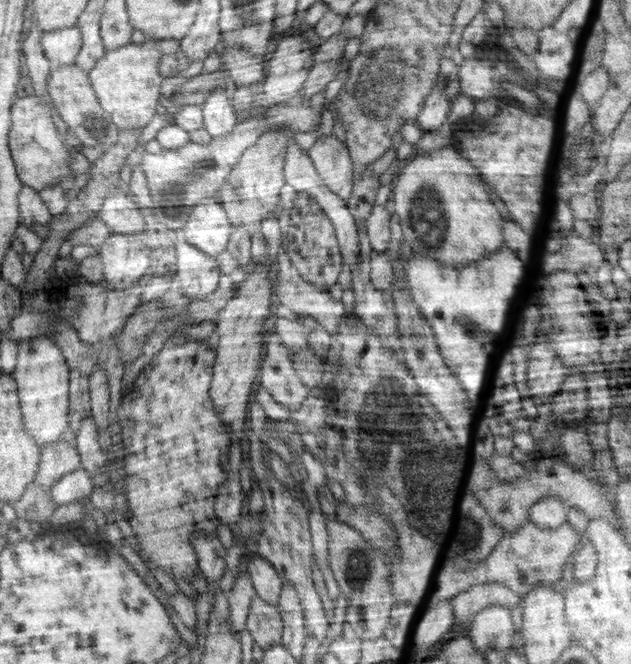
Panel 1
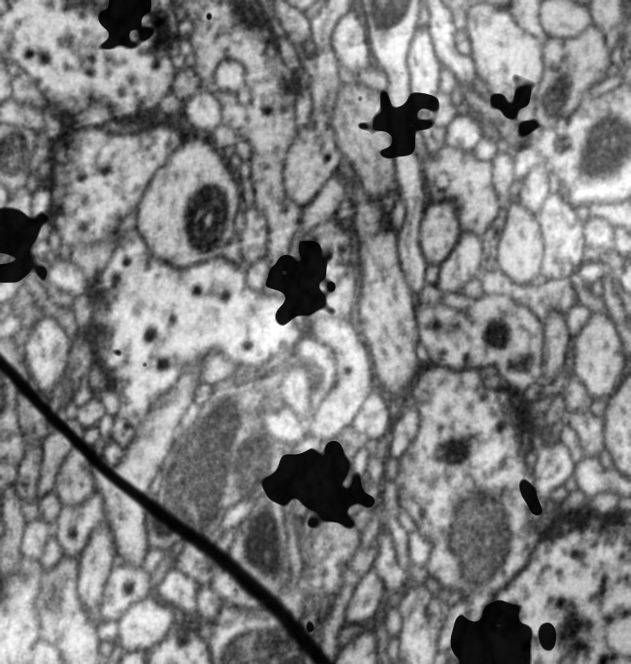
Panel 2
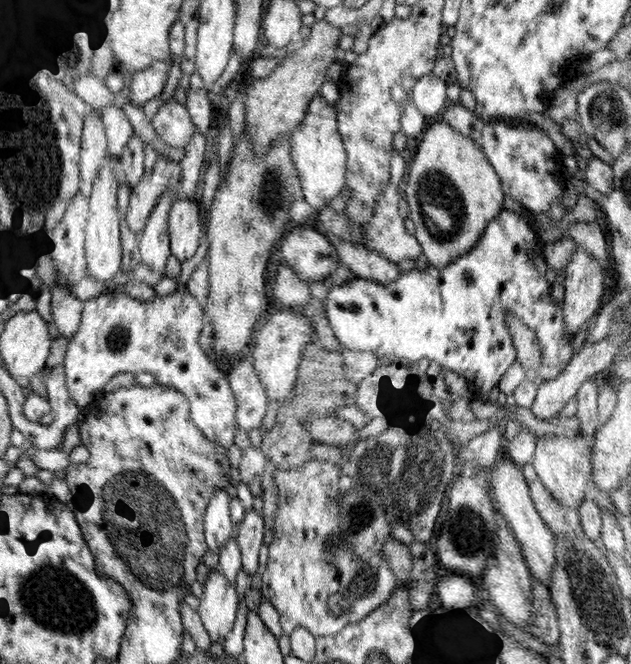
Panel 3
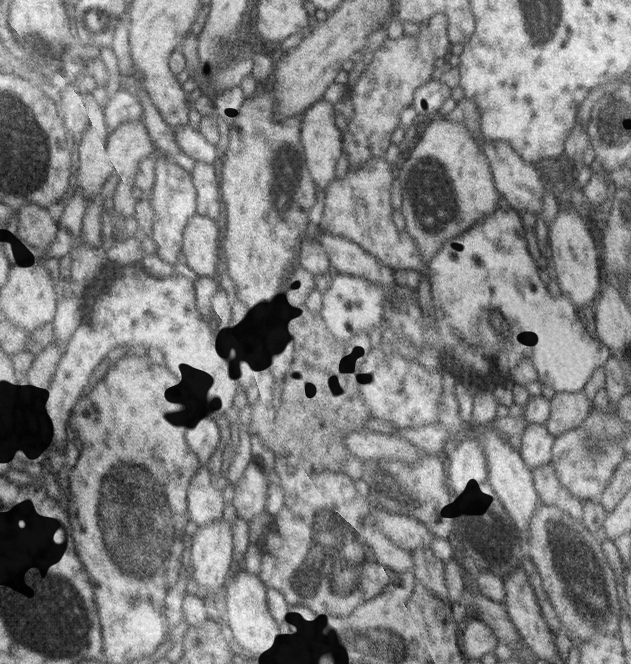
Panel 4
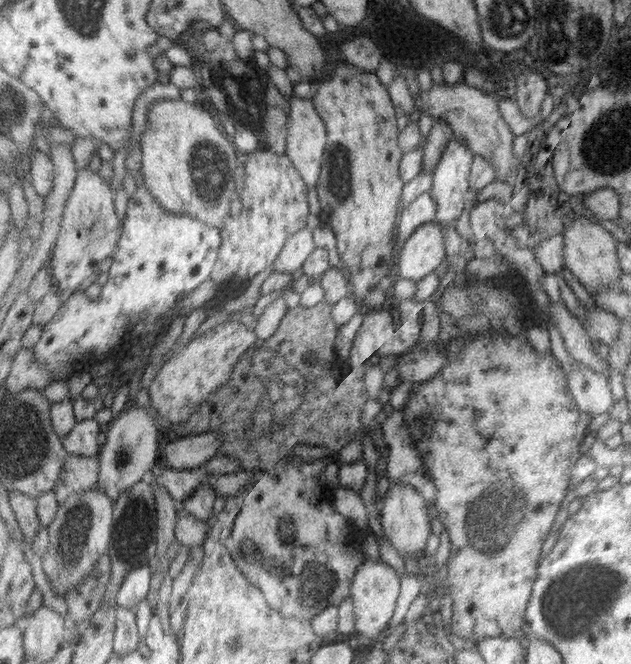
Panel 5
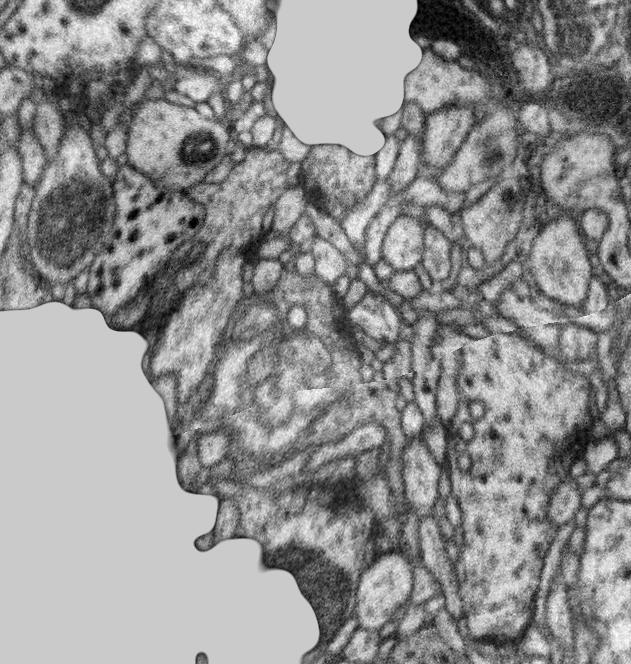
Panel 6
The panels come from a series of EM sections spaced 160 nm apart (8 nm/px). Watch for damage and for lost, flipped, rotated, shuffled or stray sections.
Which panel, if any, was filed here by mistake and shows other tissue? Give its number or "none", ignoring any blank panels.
none

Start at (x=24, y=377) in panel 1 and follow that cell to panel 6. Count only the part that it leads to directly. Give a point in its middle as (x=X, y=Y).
(x=561, y=268)

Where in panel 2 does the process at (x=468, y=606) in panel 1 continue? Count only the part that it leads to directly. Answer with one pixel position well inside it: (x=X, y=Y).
(x=127, y=585)

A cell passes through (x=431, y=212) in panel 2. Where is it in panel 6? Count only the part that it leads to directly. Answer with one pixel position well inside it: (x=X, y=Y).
(x=403, y=249)

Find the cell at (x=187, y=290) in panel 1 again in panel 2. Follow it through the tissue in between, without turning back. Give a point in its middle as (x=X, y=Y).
(x=464, y=263)

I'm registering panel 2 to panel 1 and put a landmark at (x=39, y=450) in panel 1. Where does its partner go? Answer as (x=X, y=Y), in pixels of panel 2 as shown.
(x=607, y=439)

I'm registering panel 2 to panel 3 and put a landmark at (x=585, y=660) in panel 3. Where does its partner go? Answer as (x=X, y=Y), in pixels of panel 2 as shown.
(x=70, y=640)

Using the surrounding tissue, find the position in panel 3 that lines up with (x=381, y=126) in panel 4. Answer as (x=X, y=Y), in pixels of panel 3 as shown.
(x=382, y=119)

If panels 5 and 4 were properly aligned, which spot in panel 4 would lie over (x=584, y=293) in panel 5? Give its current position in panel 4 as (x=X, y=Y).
(x=49, y=304)

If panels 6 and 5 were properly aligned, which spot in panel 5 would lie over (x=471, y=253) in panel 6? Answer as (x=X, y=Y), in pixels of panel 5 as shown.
(x=501, y=226)

